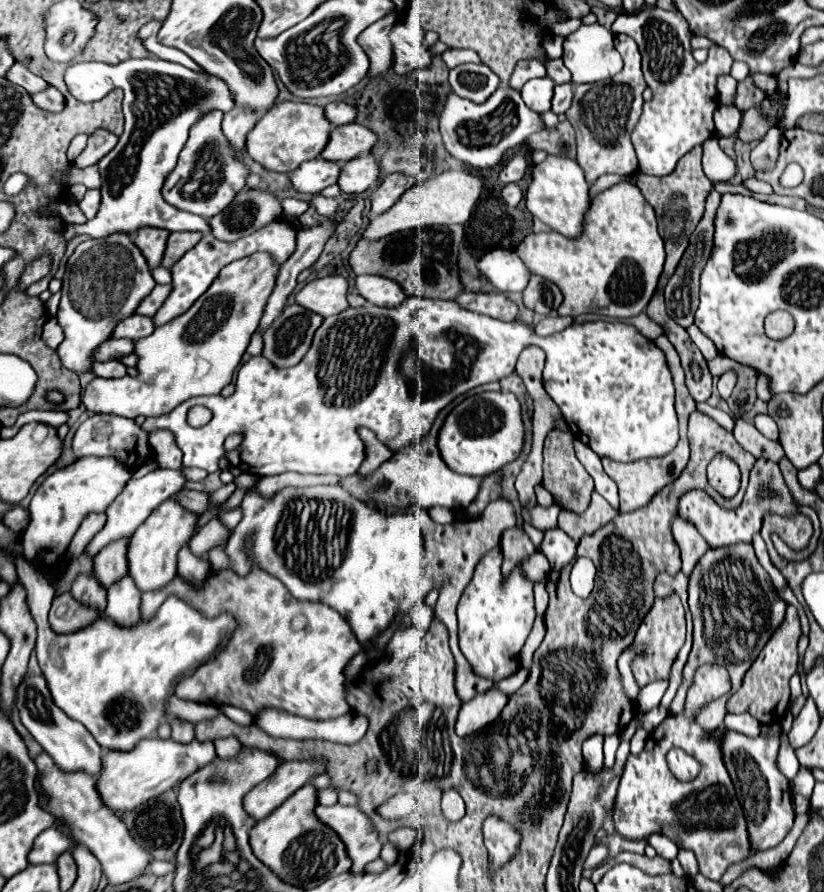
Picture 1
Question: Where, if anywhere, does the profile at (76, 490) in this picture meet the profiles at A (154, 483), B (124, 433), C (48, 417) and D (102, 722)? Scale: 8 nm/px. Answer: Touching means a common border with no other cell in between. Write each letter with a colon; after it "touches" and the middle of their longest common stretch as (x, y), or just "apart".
A: touches (118, 495)
B: touches (109, 458)
C: apart
D: touches (32, 562)

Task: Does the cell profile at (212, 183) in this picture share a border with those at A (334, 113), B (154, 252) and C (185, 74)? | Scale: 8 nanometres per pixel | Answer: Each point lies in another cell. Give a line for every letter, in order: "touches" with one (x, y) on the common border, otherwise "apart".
A: apart
B: apart
C: touches (174, 205)

